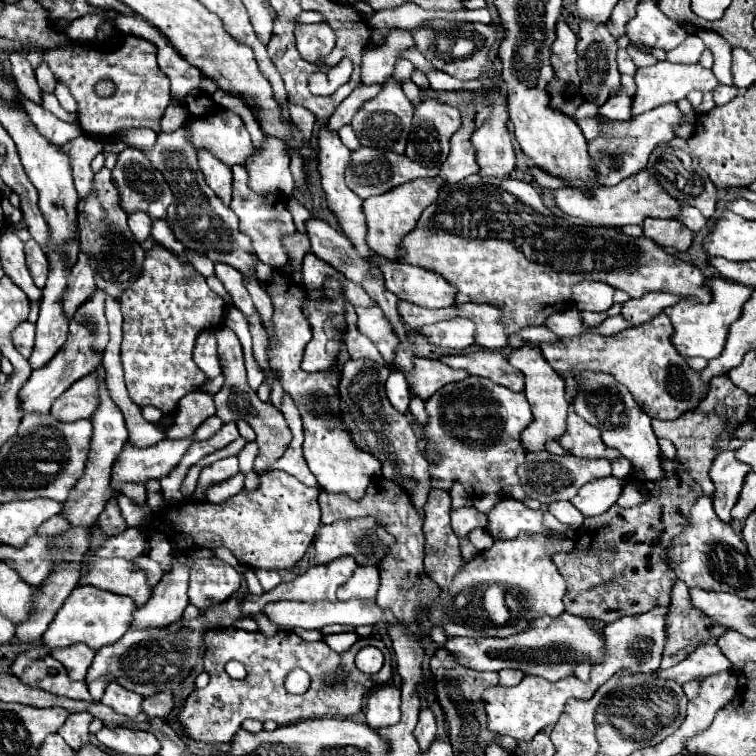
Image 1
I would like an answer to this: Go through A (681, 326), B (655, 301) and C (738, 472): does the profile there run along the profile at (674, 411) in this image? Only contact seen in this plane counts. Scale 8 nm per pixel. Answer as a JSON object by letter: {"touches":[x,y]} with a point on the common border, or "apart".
{"A":{"touches":[671,335]},"B":{"touches":[648,320]},"C":"apart"}

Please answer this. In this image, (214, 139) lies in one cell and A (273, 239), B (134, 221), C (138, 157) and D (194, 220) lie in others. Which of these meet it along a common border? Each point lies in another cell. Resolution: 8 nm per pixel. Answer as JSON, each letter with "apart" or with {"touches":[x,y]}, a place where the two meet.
{"A":{"touches":[238,164]},"B":"apart","C":"apart","D":{"touches":[190,136]}}

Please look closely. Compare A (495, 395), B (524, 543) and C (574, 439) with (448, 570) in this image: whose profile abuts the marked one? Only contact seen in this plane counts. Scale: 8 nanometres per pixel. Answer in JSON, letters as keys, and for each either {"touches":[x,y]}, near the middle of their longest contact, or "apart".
{"A":{"touches":[440,488]},"B":{"touches":[454,578]},"C":"apart"}

